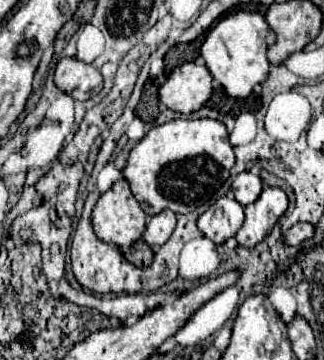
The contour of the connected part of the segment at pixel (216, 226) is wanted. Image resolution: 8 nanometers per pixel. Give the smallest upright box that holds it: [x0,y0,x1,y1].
[198,196,244,244]

